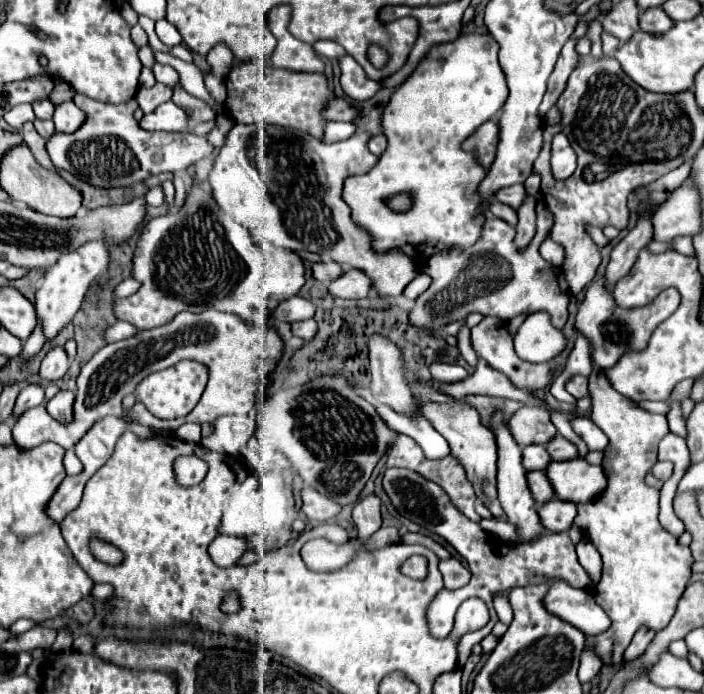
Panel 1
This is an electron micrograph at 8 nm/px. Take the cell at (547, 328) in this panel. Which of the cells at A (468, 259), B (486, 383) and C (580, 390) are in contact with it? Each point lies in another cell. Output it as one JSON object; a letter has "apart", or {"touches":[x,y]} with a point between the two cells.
{"A":{"touches":[550,317]},"B":"apart","C":"apart"}

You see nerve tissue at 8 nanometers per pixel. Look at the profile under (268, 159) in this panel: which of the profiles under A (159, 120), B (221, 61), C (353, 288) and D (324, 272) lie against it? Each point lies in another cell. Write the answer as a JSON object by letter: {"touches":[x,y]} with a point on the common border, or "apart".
{"A":"apart","B":"apart","C":{"touches":[362,271]},"D":{"touches":[337,263]}}

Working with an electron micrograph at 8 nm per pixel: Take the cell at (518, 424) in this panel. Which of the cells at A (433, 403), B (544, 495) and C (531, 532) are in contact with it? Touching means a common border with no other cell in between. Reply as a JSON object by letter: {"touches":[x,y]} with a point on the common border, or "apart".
{"A":"apart","B":"apart","C":{"touches":[513,436]}}

